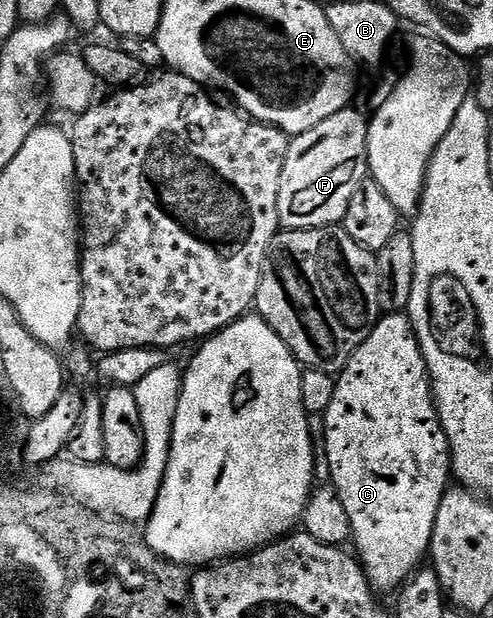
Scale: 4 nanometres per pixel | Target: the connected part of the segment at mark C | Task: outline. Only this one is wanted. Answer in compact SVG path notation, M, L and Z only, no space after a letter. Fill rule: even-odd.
M402 312L400 314L385 314L377 321L377 327L371 332L371 336L367 336L367 340L362 344L357 351L351 356L351 360L345 365L345 369L341 371L337 378L337 387L335 388L335 400L331 400L331 408L327 408L327 412L323 415L323 422L325 422L325 462L329 465L329 474L331 479L331 485L336 490L339 500L343 500L343 508L347 508L347 517L351 519L351 532L353 537L351 539L352 545L357 545L355 549L356 557L359 559L362 566L365 568L365 575L369 577L369 585L373 587L374 591L382 592L381 590L393 590L404 586L405 582L413 575L416 570L422 565L421 561L426 561L429 553L429 545L431 544L431 536L433 535L433 529L435 528L435 516L439 512L439 504L443 500L445 491L450 489L451 486L451 455L449 452L449 441L447 436L443 432L441 427L441 420L437 415L437 404L433 401L433 383L429 381L429 369L425 363L425 356L421 351L421 344L417 339L417 334L413 330L413 324L409 320L408 313Z

